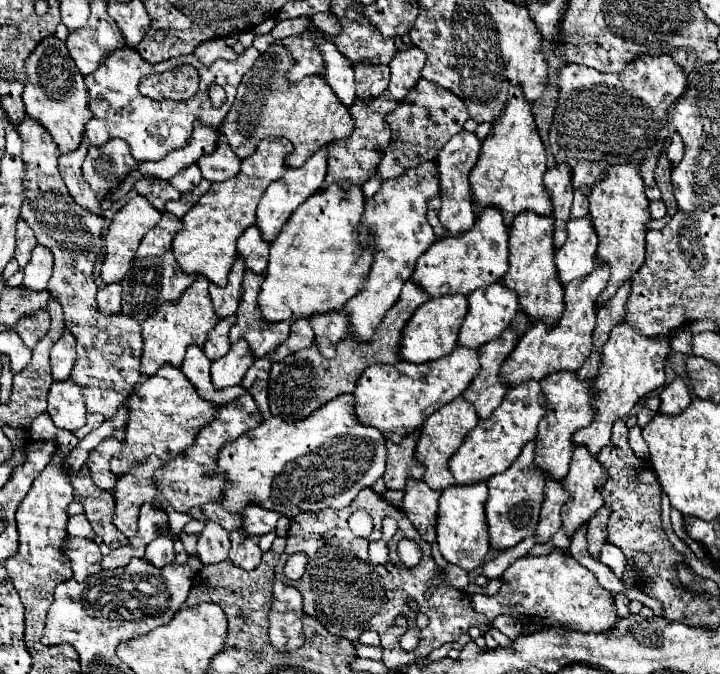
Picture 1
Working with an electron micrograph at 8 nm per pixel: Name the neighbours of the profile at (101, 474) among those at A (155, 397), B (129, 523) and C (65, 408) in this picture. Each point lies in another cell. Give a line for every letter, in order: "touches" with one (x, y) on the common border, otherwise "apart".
A: touches (120, 451)
B: touches (115, 484)
C: apart

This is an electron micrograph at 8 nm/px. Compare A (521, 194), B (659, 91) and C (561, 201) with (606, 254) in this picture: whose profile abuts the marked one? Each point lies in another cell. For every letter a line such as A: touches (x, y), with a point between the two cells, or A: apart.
A: apart
B: touches (606, 173)
C: apart

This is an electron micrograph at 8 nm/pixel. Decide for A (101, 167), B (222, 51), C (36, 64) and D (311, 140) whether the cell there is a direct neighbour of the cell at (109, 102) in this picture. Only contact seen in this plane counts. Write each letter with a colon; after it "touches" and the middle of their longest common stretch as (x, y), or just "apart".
A: touches (118, 138)
B: touches (214, 61)
C: touches (89, 105)
D: touches (237, 88)

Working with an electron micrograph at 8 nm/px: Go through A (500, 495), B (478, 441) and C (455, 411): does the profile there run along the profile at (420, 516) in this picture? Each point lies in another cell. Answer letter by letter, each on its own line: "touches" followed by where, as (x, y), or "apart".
A: apart
B: apart
C: touches (430, 487)

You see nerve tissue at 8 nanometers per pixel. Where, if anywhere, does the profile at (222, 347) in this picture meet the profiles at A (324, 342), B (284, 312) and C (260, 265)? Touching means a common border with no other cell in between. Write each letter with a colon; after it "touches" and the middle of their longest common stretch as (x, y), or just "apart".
A: apart
B: apart
C: apart

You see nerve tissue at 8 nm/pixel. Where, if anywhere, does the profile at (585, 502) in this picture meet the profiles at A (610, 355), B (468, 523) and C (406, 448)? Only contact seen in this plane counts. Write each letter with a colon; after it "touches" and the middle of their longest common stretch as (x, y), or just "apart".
A: touches (586, 448)
B: apart
C: apart

